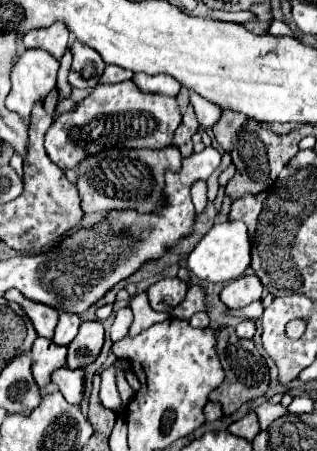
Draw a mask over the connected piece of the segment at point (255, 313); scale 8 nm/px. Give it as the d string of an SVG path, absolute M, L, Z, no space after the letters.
M259 299L242 309L238 309L238 310L227 309L226 312L236 317L258 319L261 318L263 311L264 308L262 305L262 299Z

